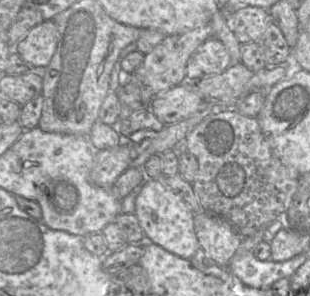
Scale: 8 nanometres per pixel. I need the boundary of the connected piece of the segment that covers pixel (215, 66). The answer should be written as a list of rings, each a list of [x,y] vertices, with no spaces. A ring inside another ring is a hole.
[[[217,38],[207,39],[188,62],[187,80],[196,82],[220,74],[231,65],[232,58],[225,45]]]

